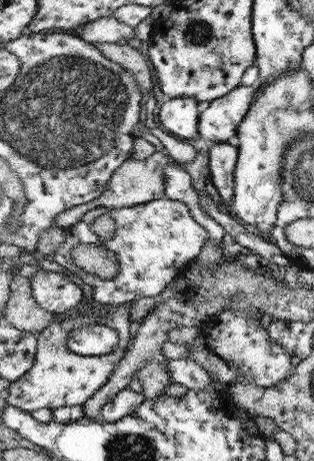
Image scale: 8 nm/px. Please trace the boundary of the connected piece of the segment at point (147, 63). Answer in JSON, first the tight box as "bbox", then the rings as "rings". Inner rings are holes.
{"bbox":[97,43,160,95],"rings":[[[98,43],[97,47],[110,57],[110,60],[117,61],[135,72],[138,82],[142,87],[142,94],[155,95],[160,91],[159,87],[154,90],[154,72],[152,72],[153,62],[149,59],[148,49],[141,51],[139,45],[120,45],[119,43]]]}

